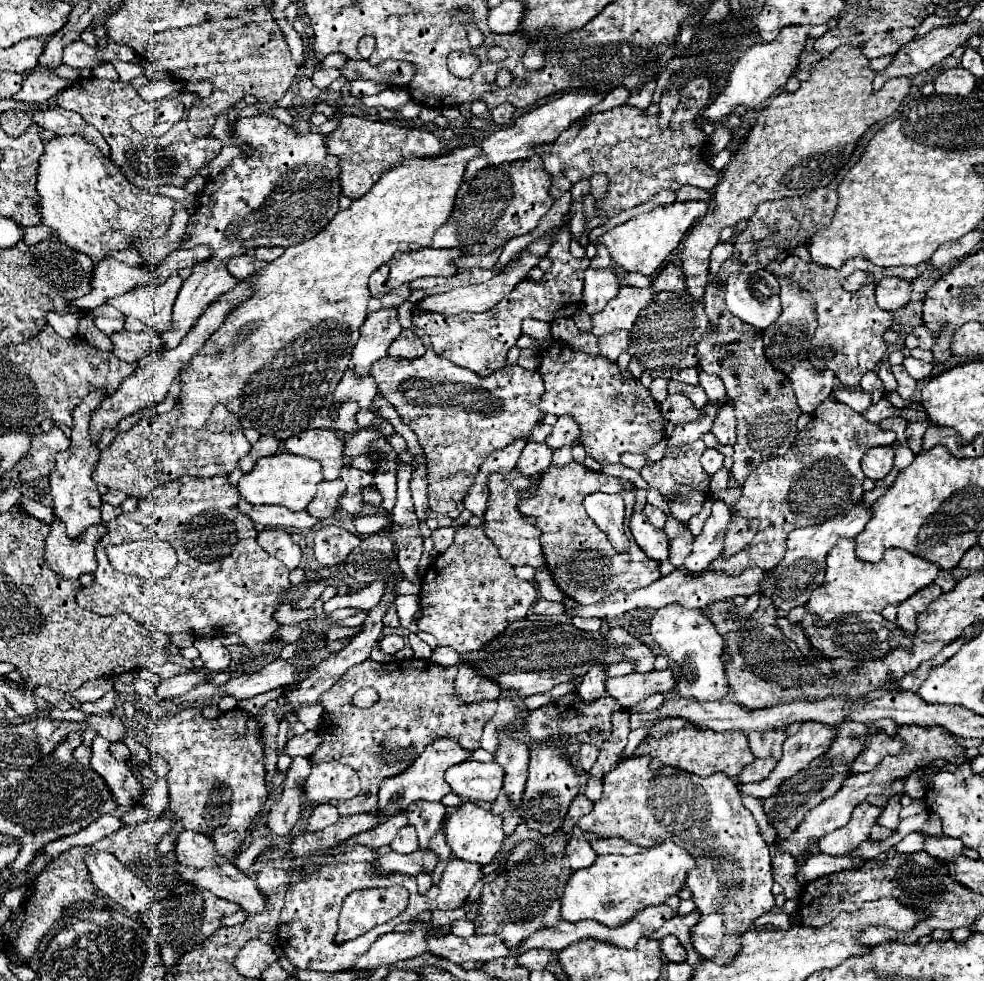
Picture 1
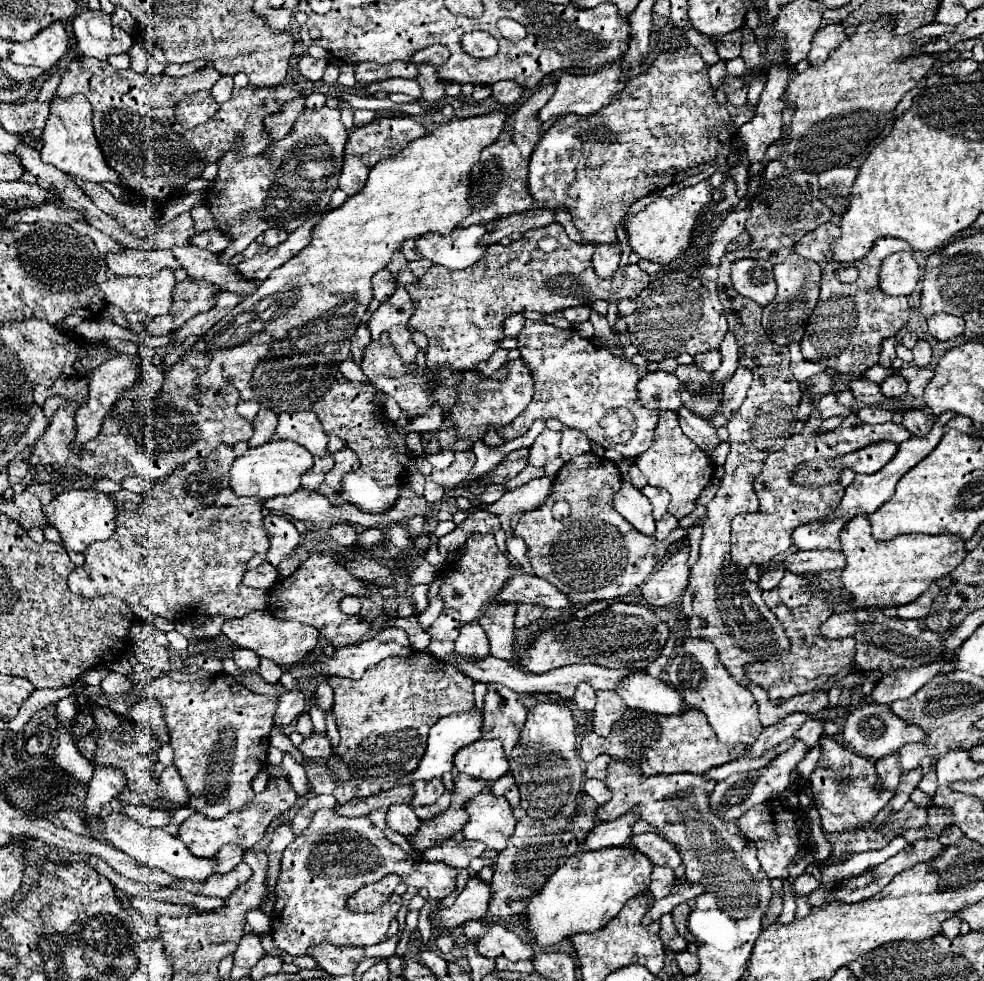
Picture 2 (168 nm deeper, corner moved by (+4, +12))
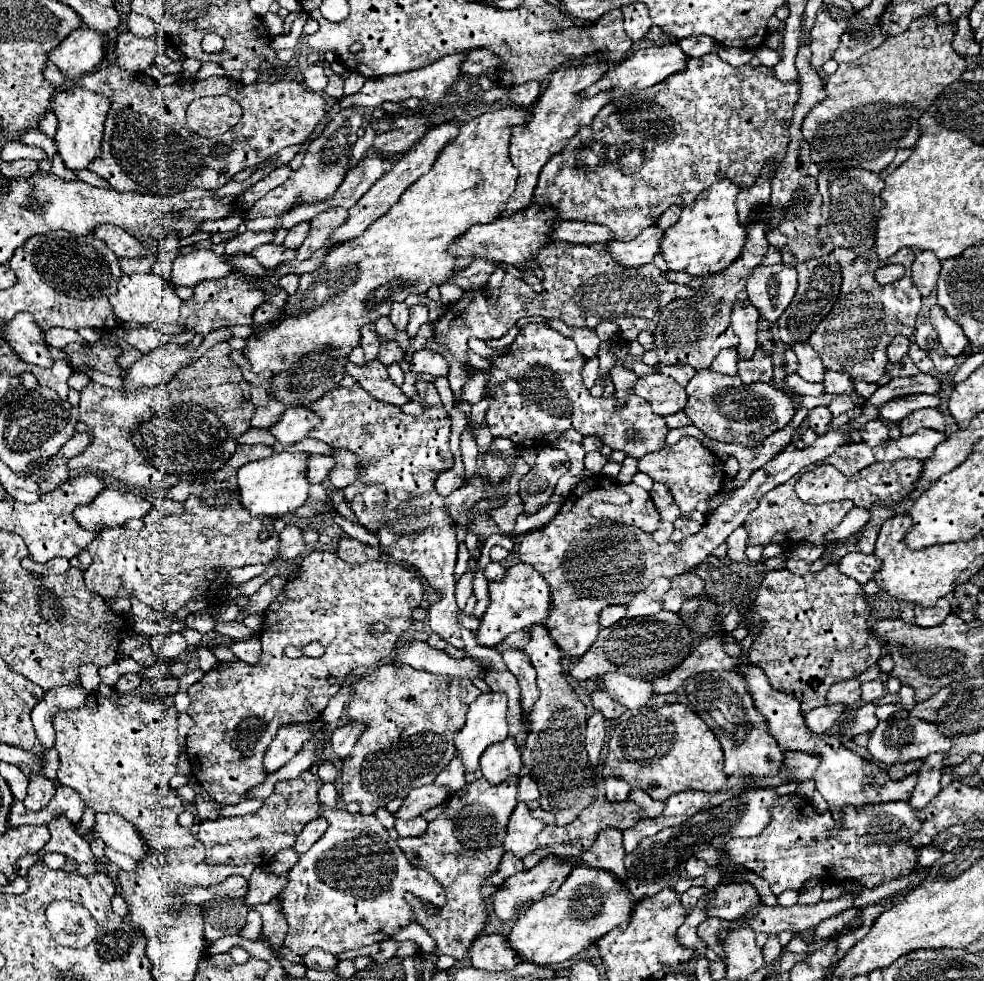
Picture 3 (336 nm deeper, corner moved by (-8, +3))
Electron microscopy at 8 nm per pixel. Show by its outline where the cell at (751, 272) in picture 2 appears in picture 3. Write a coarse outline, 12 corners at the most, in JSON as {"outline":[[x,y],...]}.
{"outline":[[758,265],[746,293],[768,321],[778,321],[796,293],[796,269]]}

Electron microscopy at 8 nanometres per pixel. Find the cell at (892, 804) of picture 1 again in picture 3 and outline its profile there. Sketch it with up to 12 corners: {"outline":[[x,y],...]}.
{"outline":[[944,753],[928,755],[918,771],[918,783],[908,801],[924,809],[942,789],[940,769]]}

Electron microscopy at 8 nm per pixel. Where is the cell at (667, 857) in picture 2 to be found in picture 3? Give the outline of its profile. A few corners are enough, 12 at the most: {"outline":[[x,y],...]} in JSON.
{"outline":[[694,859],[686,861],[688,877],[704,875],[706,861]]}

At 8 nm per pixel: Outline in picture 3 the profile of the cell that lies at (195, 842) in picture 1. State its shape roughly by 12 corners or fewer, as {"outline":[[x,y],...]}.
{"outline":[[304,771],[244,817],[202,821],[210,865],[268,865],[318,817]]}

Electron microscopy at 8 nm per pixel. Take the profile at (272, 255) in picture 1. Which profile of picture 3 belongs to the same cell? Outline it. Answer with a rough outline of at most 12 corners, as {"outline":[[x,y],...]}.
{"outline":[[298,223],[288,229],[284,239],[286,249],[302,245],[310,223]]}

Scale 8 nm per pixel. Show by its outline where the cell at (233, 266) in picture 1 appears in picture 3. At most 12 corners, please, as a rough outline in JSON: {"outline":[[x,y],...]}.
{"outline":[[266,243],[250,256],[264,268],[293,260],[296,250]]}

